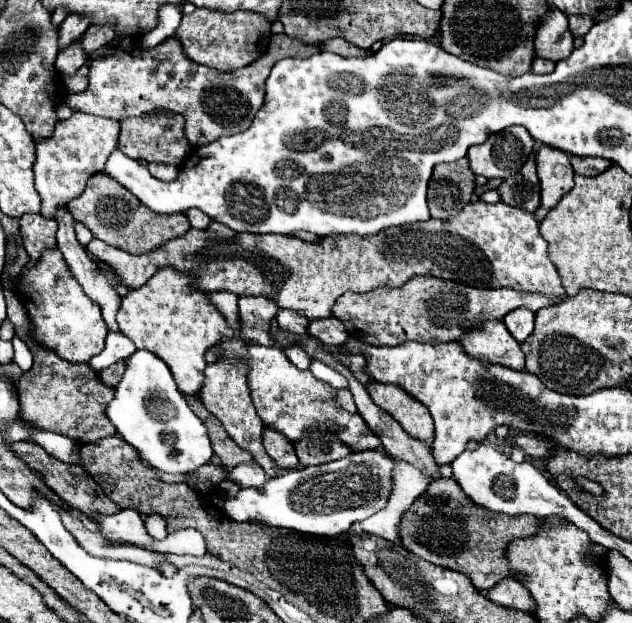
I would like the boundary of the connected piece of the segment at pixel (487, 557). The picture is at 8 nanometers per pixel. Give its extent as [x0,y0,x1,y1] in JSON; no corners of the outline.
[400,480,544,592]

